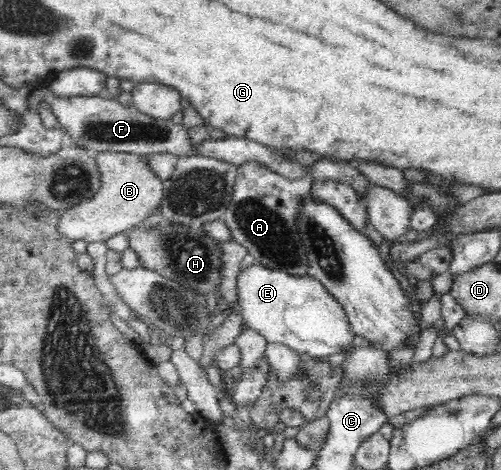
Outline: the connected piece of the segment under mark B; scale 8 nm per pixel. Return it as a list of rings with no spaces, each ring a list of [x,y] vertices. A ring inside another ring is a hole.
[[[107,150],[95,153],[95,156],[102,173],[102,190],[94,200],[84,201],[69,211],[59,213],[57,232],[70,242],[79,239],[87,243],[105,242],[154,215],[163,203],[163,184],[149,168],[145,168],[137,154]]]

